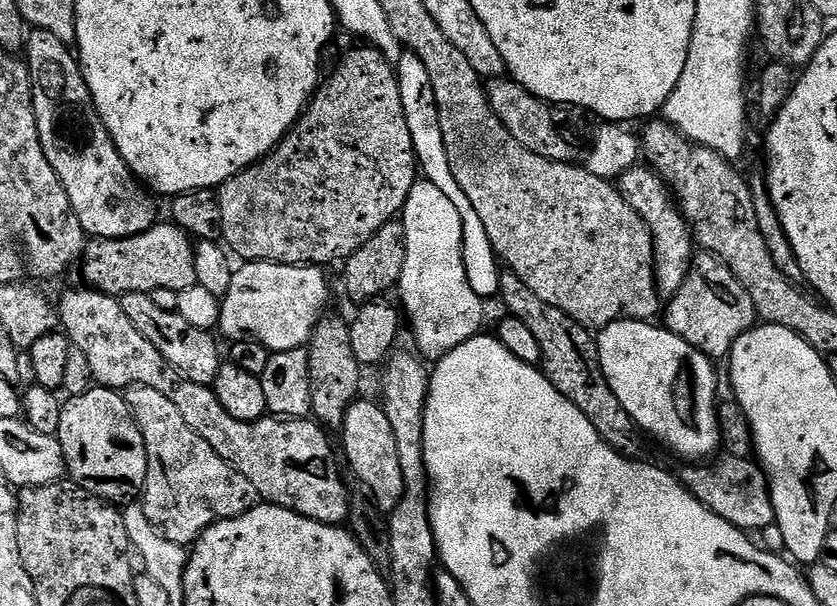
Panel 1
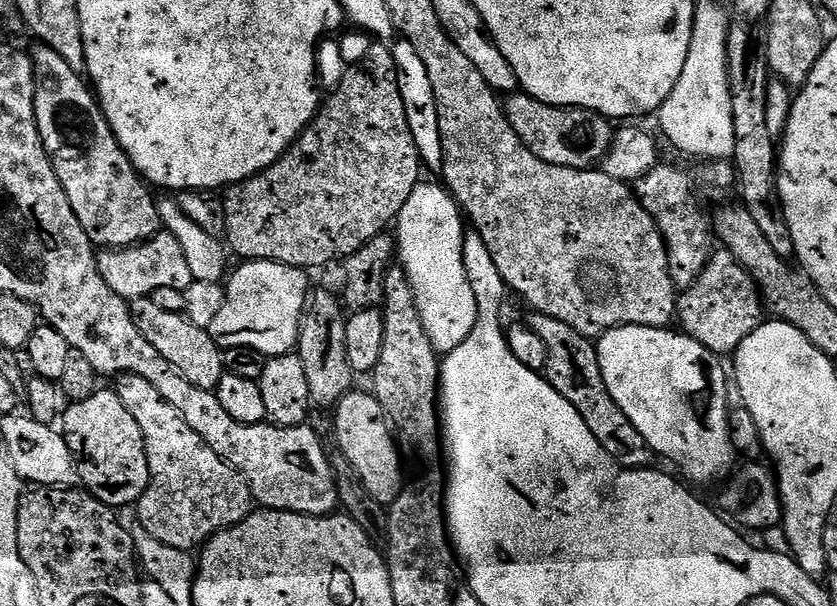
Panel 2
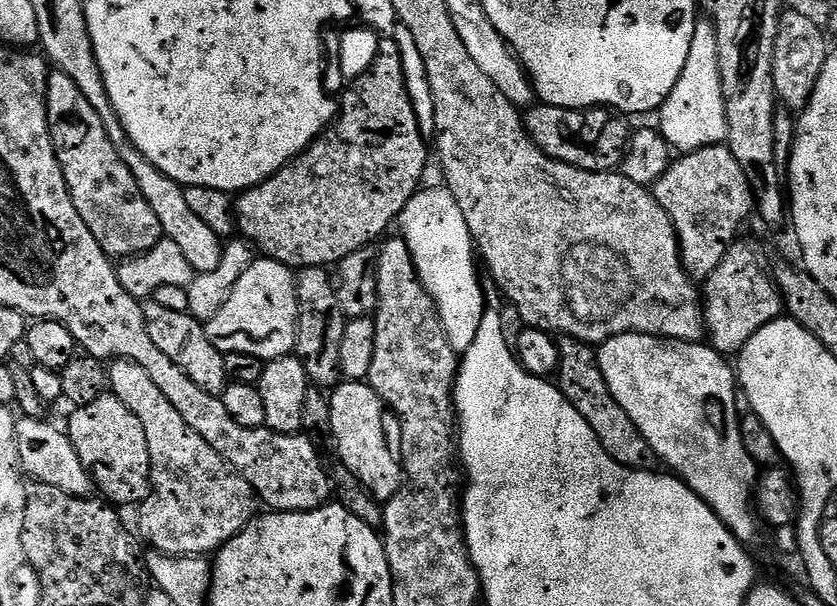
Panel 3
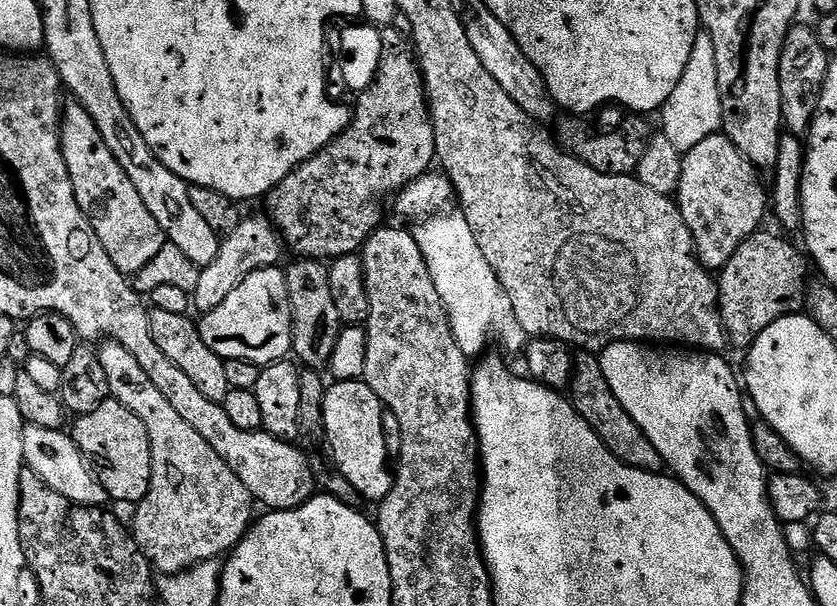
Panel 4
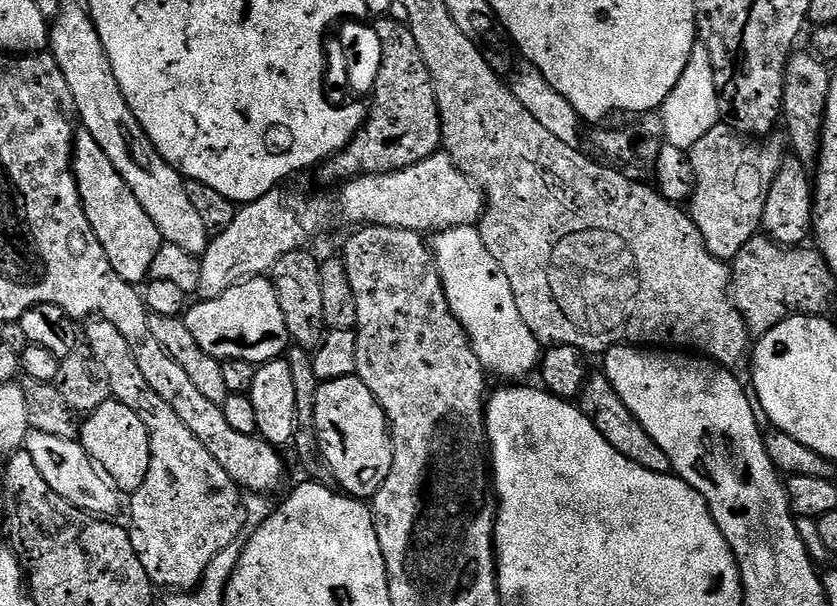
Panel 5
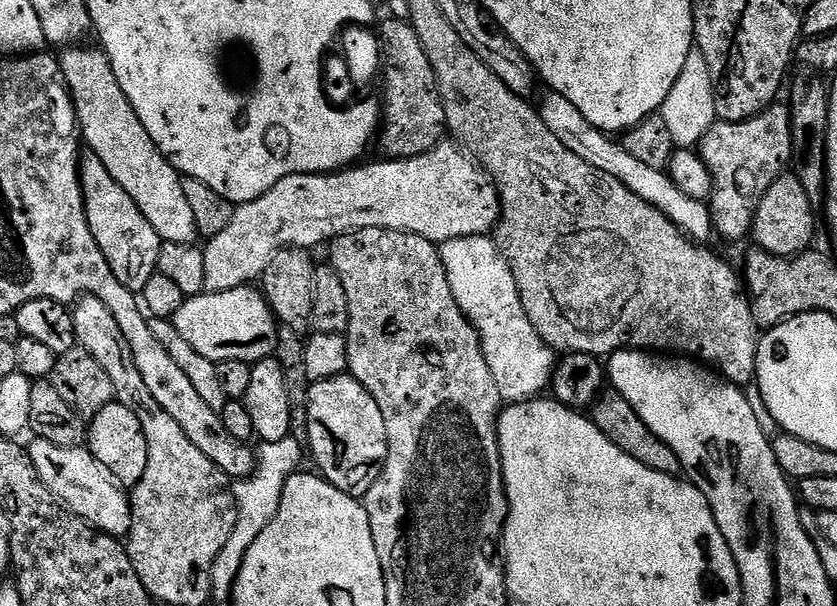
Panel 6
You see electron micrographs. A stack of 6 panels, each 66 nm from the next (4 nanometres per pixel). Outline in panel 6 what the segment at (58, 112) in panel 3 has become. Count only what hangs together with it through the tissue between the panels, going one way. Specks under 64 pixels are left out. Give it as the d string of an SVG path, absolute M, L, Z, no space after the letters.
M90 151L80 157L80 185L84 195L86 222L90 222L90 234L94 234L94 242L98 242L98 250L106 254L106 262L110 262L110 270L114 270L114 278L131 290L140 294L152 275L158 272L158 254L162 243L159 234L146 222L146 214L138 210L134 198L114 182L110 170L106 170L102 158Z

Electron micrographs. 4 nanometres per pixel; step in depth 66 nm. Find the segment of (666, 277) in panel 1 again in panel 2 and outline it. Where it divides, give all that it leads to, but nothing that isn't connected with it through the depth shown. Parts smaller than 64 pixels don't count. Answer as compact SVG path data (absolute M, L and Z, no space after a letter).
M661 162L650 169L645 176L635 177L634 191L638 202L642 204L646 214L654 218L662 234L668 251L670 278L677 289L689 288L698 278L698 274L702 274L714 251L714 224L710 216L704 213L691 178L682 169Z

